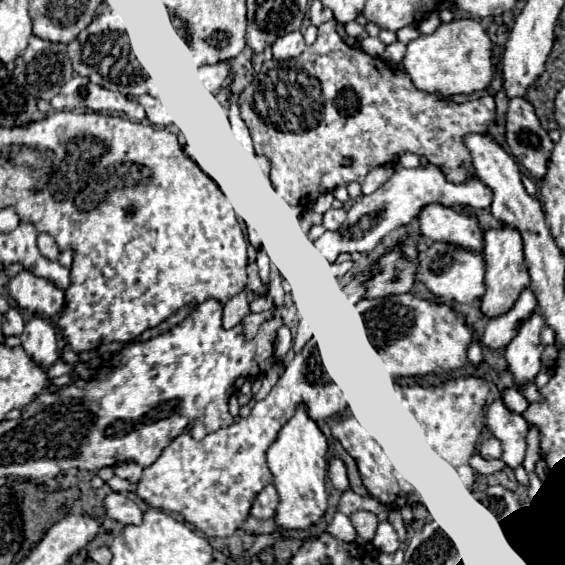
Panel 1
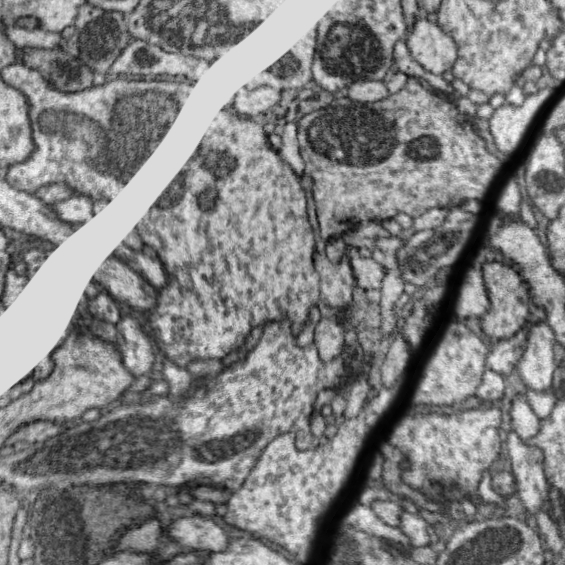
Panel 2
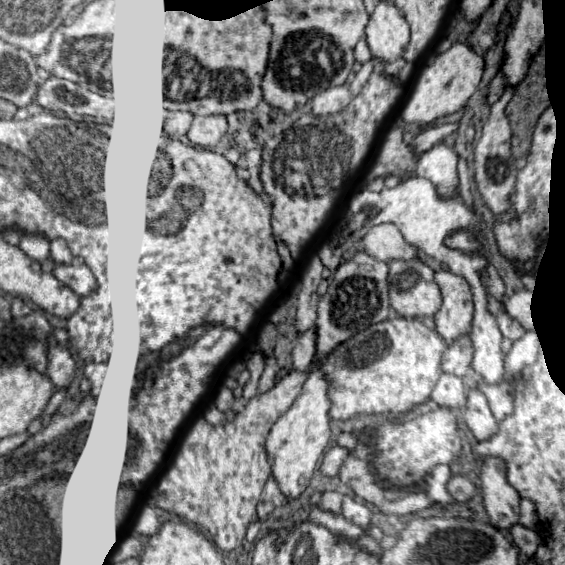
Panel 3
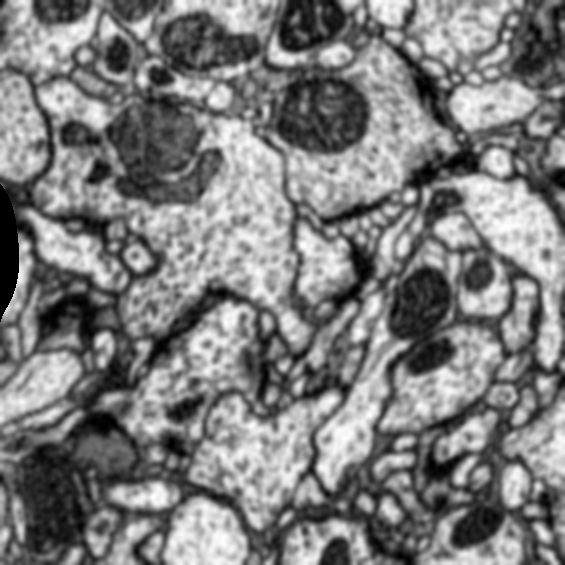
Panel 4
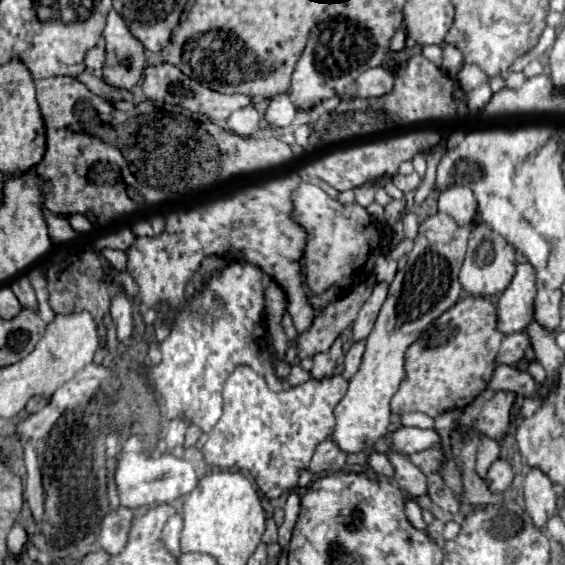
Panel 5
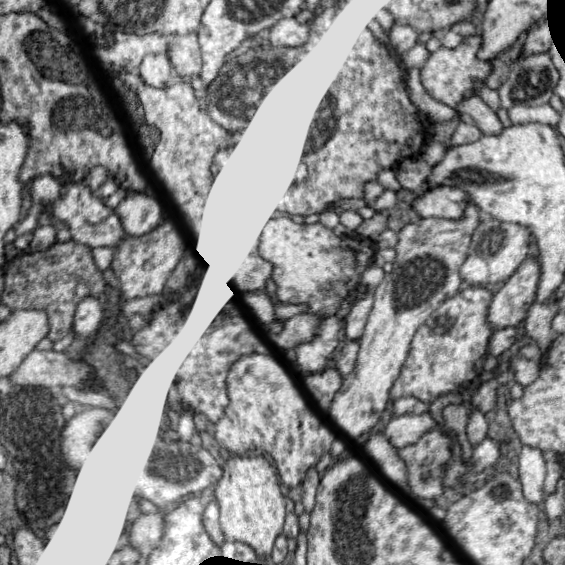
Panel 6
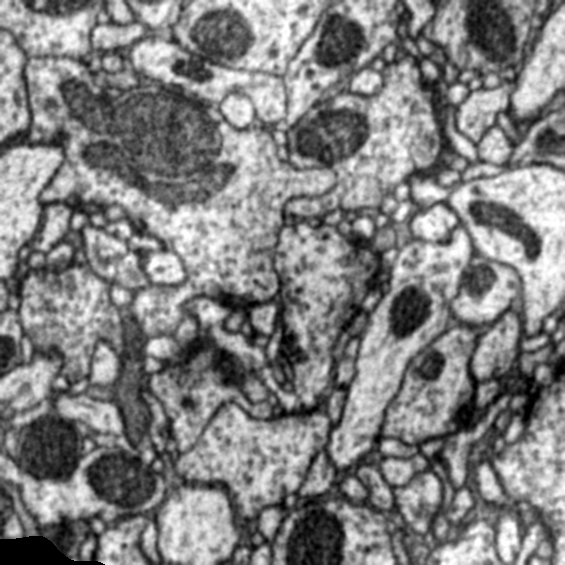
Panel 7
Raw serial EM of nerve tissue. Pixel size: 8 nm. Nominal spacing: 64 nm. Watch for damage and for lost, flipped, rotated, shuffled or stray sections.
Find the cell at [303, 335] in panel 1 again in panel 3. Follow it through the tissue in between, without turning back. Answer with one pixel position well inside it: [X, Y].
[304, 352]

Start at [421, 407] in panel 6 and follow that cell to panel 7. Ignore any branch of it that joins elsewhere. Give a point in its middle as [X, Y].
[388, 447]

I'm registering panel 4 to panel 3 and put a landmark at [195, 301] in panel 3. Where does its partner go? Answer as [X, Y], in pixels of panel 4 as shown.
[213, 267]

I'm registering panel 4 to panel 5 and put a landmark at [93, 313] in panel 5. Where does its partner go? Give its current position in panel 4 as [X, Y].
[75, 353]

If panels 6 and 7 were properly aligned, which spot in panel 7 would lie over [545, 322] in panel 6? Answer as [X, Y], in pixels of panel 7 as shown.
[532, 373]

